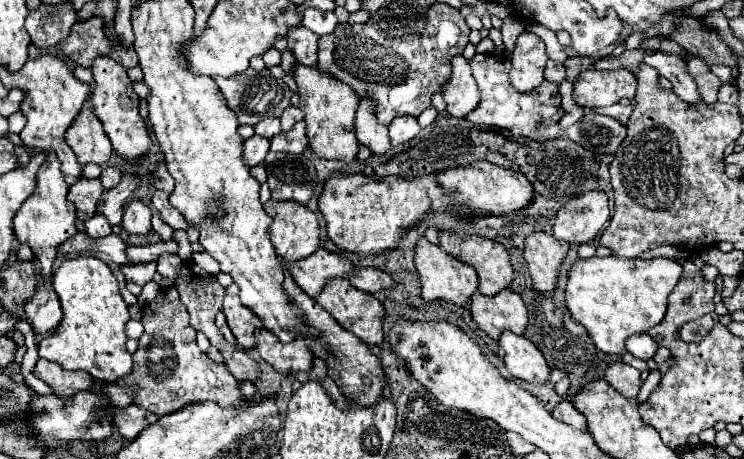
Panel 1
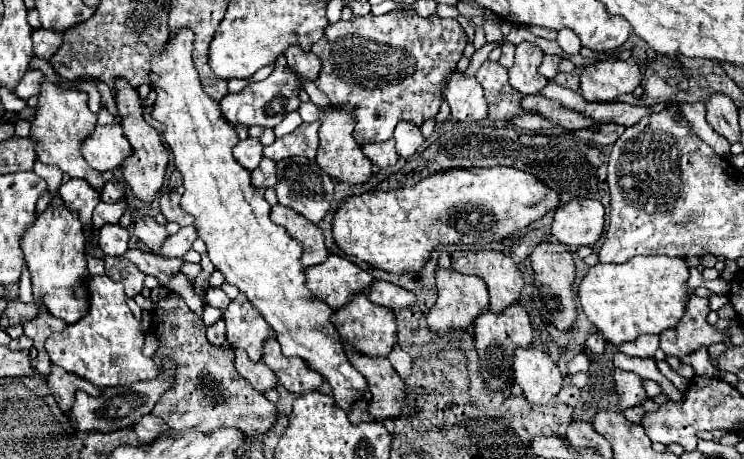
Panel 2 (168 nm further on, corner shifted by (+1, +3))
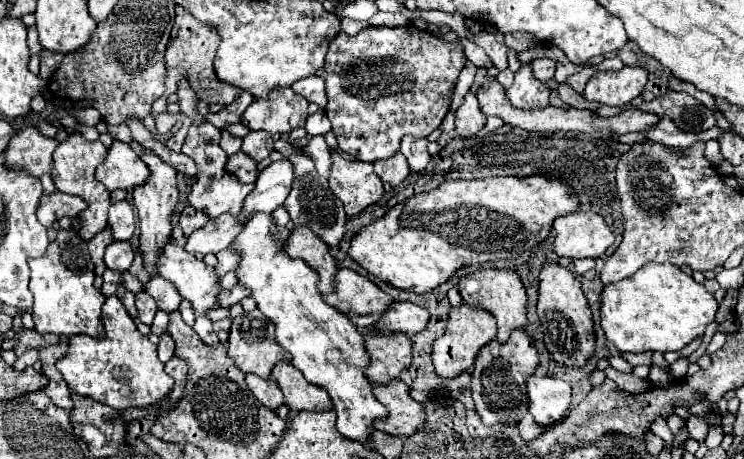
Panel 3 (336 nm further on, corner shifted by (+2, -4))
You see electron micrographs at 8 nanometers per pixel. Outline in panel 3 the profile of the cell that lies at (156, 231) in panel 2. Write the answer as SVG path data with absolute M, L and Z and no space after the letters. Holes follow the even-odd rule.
M168 240L166 246L162 246L156 268L178 288L182 298L192 302L196 314L206 314L206 310L218 308L216 296L220 286L214 268L206 266L202 260L196 260L174 240Z

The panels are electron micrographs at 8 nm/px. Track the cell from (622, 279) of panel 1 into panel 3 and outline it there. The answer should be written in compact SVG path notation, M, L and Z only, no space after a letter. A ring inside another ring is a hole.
M656 262L644 264L644 268L640 268L634 276L614 284L606 284L600 292L600 324L606 334L606 340L610 340L620 352L634 352L634 354L648 352L648 350L670 352L670 350L684 348L696 336L704 334L706 324L714 320L716 308L718 304L714 296L674 264L656 264Z

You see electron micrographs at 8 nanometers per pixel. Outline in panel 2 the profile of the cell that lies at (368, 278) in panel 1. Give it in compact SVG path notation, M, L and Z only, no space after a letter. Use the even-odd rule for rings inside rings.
M375 281L375 285L371 287L371 293L367 297L371 303L387 307L391 311L411 309L415 305L415 295L411 291L405 291L393 283L385 283L385 281Z

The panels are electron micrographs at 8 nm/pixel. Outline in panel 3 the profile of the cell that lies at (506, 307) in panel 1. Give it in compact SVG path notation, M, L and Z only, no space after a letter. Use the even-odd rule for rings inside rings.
M516 330L510 334L506 344L492 340L478 352L478 360L472 370L472 398L474 406L486 426L494 424L518 424L522 416L528 412L528 396L526 396L526 376L534 374L538 366L538 354L532 344L532 338L524 330Z

